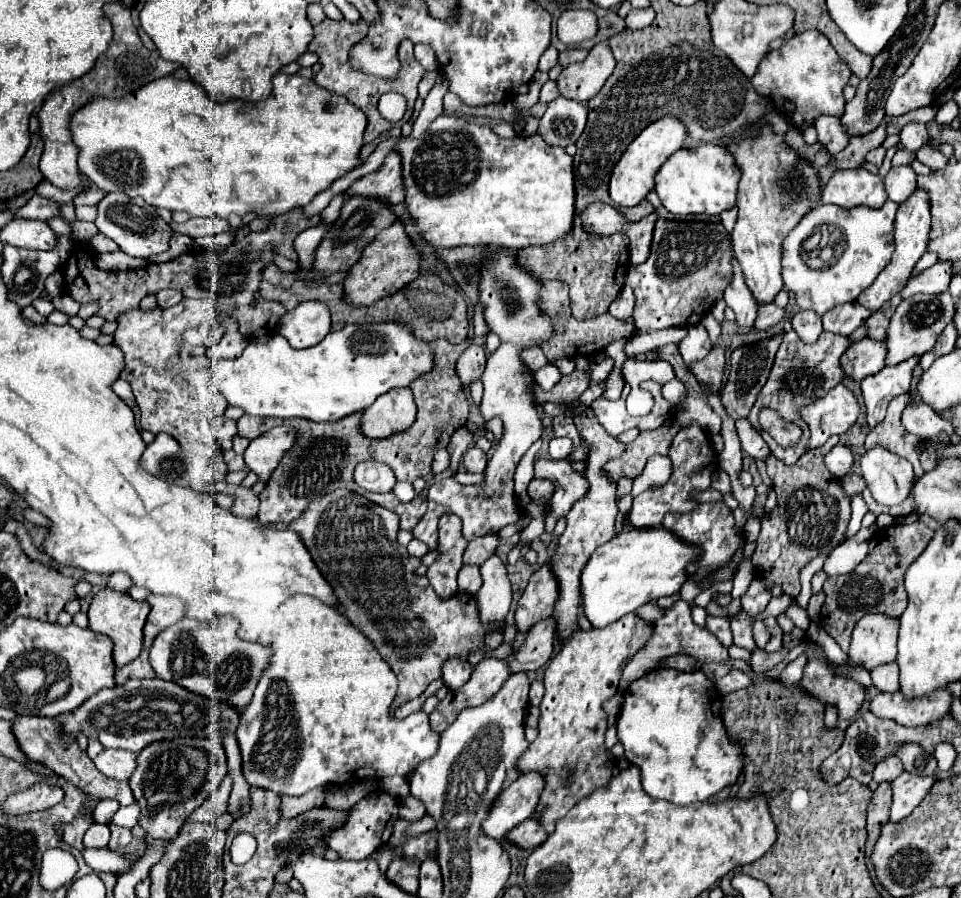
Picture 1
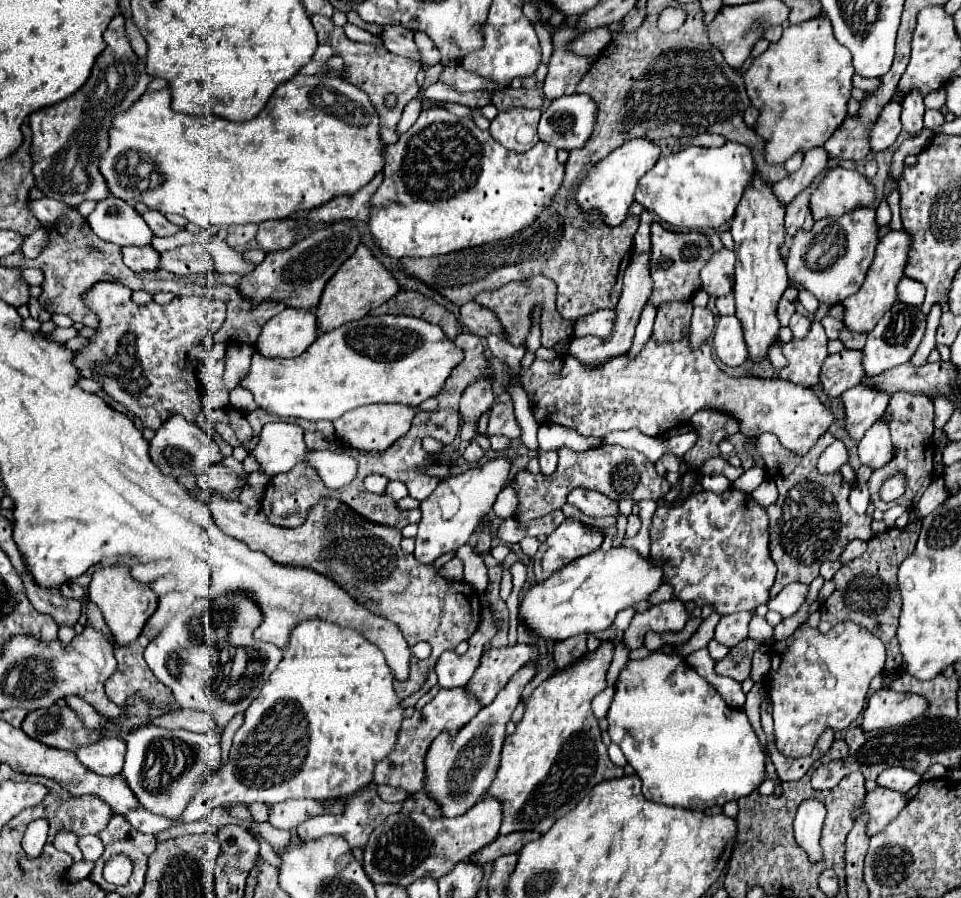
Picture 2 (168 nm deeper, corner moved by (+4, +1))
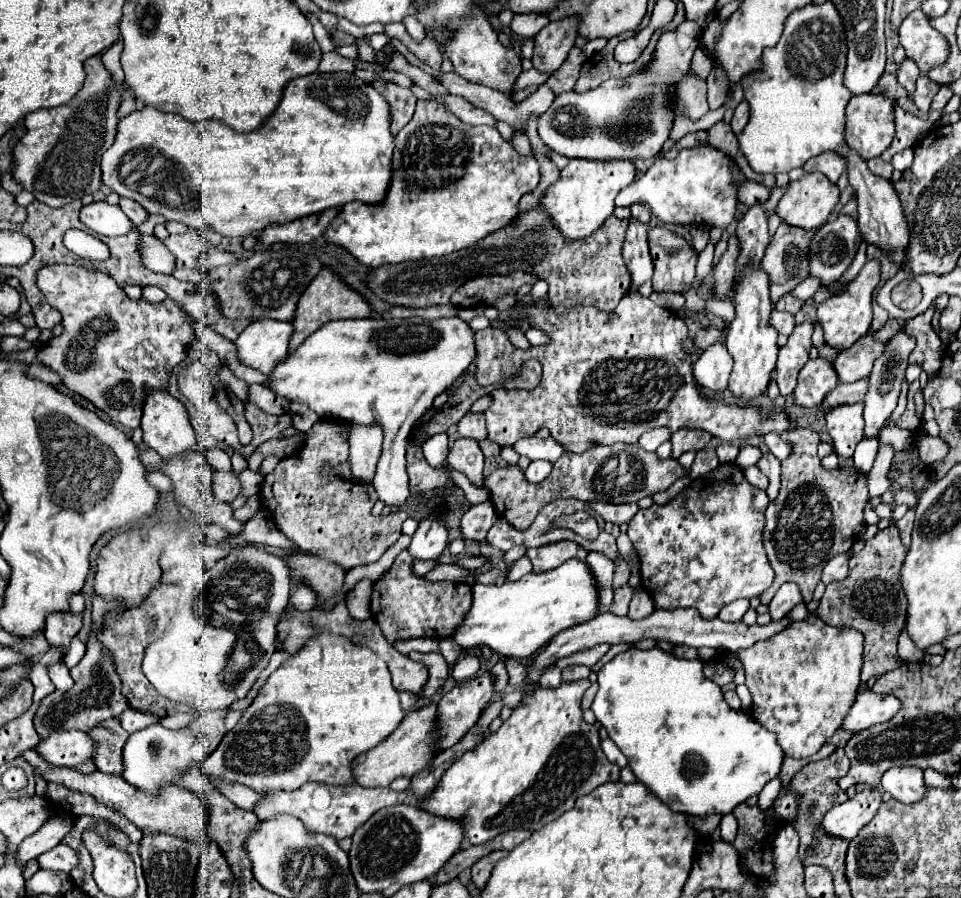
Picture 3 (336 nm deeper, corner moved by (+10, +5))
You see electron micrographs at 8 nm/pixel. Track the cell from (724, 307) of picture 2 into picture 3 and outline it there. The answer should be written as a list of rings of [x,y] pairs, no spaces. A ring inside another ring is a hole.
[[[732,235],[728,239],[728,249],[724,251],[724,255],[720,257],[720,263],[714,267],[714,279],[716,279],[716,291],[718,295],[728,295],[728,287],[732,285],[732,275],[734,275],[734,265],[736,265],[736,257],[738,257],[738,237]]]

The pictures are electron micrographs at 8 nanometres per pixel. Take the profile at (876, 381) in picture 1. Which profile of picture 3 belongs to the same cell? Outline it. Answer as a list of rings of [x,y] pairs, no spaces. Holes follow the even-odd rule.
[[[862,403],[840,405],[826,413],[826,429],[838,457],[852,457],[856,445],[864,439]]]

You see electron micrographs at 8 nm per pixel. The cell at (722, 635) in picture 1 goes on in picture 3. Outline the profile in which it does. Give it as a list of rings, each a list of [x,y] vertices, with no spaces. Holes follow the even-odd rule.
[[[740,599],[740,601],[734,601],[734,603],[726,605],[726,607],[718,613],[718,617],[720,617],[722,621],[740,621],[742,615],[744,615],[748,609],[750,609],[748,599]]]

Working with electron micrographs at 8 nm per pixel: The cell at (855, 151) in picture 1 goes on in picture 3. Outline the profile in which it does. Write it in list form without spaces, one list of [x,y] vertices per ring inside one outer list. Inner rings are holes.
[[[780,223],[780,227],[774,233],[774,237],[770,239],[770,245],[766,247],[766,253],[764,253],[764,259],[762,259],[762,269],[770,277],[770,297],[772,297],[774,305],[776,305],[776,301],[780,301],[780,297],[790,293],[798,283],[802,283],[808,277],[810,241],[812,241],[812,235],[820,227],[804,231],[804,229],[794,229],[790,225],[786,225],[786,223]]]

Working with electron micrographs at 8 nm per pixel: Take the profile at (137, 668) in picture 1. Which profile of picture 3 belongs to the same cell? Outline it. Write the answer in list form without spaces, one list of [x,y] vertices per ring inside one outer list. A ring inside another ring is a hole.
[[[160,583],[152,593],[150,597],[146,597],[138,607],[132,607],[132,609],[126,609],[122,611],[122,617],[120,617],[120,627],[116,627],[116,613],[108,613],[106,615],[106,621],[104,621],[104,631],[100,633],[100,643],[104,647],[110,649],[110,653],[116,657],[116,671],[122,679],[122,695],[128,697],[128,703],[132,709],[138,709],[138,711],[144,711],[144,713],[152,713],[152,715],[158,715],[158,717],[168,717],[168,715],[174,715],[174,713],[192,713],[192,709],[188,709],[186,705],[180,705],[180,703],[174,703],[174,701],[168,701],[166,697],[160,697],[156,693],[156,689],[152,689],[150,681],[144,677],[142,673],[142,659],[144,659],[144,649],[156,641],[158,637],[162,637],[164,629],[168,627],[172,615],[176,613],[176,605],[178,605],[178,597],[180,597],[180,591],[182,587],[180,585],[166,585],[166,583]]]

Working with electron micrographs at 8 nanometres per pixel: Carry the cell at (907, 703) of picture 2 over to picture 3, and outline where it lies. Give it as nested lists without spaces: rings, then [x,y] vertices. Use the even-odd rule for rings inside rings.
[[[866,689],[856,695],[854,705],[842,721],[842,731],[858,733],[870,729],[876,723],[892,719],[900,709],[900,701],[894,695],[876,695],[872,689]]]

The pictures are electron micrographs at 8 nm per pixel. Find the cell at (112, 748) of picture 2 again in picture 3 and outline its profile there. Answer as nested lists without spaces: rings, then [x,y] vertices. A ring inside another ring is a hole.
[[[54,731],[42,737],[34,751],[52,765],[74,767],[94,757],[94,743],[82,731]]]

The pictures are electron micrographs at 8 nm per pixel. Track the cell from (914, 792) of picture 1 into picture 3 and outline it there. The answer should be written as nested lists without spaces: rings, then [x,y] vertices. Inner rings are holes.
[[[866,787],[864,791],[856,793],[854,799],[848,799],[846,803],[832,807],[822,819],[822,829],[832,837],[850,841],[858,835],[858,831],[864,825],[872,821],[880,805],[882,805],[880,791]]]

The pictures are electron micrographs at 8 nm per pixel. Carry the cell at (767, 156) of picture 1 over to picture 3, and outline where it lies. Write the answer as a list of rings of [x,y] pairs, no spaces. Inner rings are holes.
[[[744,269],[740,273],[740,283],[736,285],[734,305],[736,305],[736,319],[728,325],[728,337],[726,337],[726,349],[734,359],[734,369],[730,375],[728,389],[734,397],[742,401],[750,401],[754,397],[760,397],[768,383],[770,375],[776,365],[778,355],[778,333],[768,325],[768,317],[772,313],[772,301],[770,301],[770,289],[768,289],[768,275],[762,269]]]

